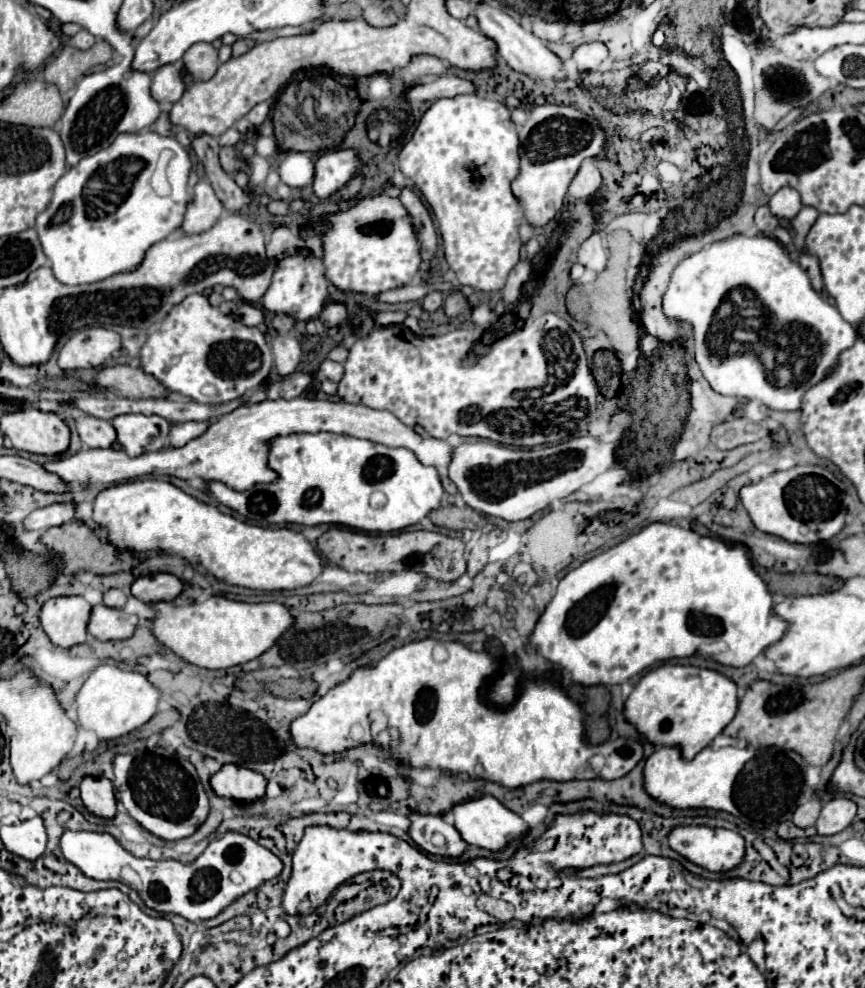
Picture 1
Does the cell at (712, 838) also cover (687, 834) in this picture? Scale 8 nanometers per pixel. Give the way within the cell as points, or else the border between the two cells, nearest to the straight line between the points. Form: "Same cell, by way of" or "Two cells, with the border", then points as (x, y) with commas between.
Same cell, by way of (700, 834)

